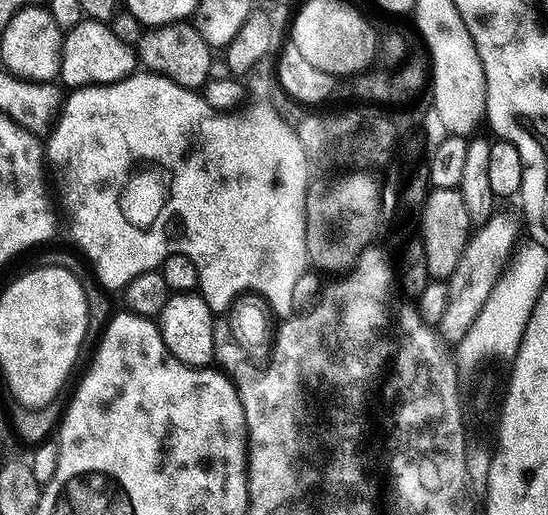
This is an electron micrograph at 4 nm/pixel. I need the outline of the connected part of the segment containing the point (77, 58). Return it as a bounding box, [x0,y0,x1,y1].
[59,19,138,90]

